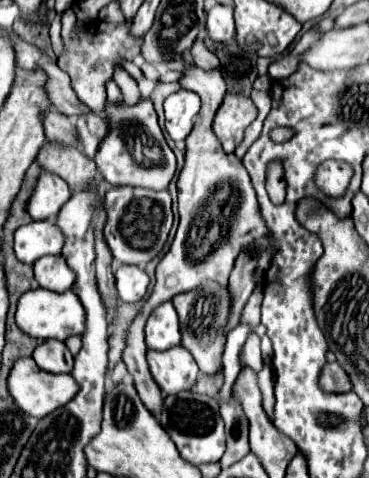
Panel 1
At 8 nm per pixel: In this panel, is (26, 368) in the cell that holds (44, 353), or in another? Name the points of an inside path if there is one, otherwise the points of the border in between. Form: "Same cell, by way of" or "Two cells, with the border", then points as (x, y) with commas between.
Two cells, with the border (32, 357), (34, 358), (34, 361), (36, 361), (37, 366), (40, 367), (40, 369), (47, 371), (48, 373), (71, 374)

